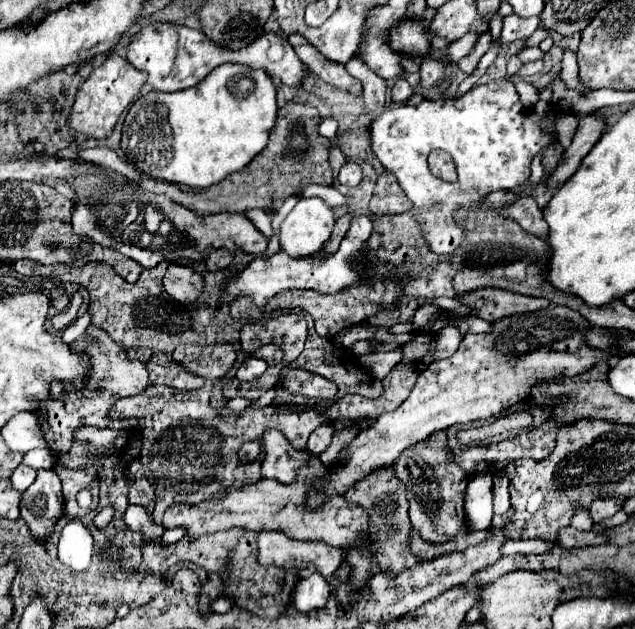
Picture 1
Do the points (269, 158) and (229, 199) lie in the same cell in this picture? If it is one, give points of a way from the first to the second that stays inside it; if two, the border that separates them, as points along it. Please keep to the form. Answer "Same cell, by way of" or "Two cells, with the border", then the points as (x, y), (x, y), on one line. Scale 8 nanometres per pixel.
Same cell, by way of (255, 184)

